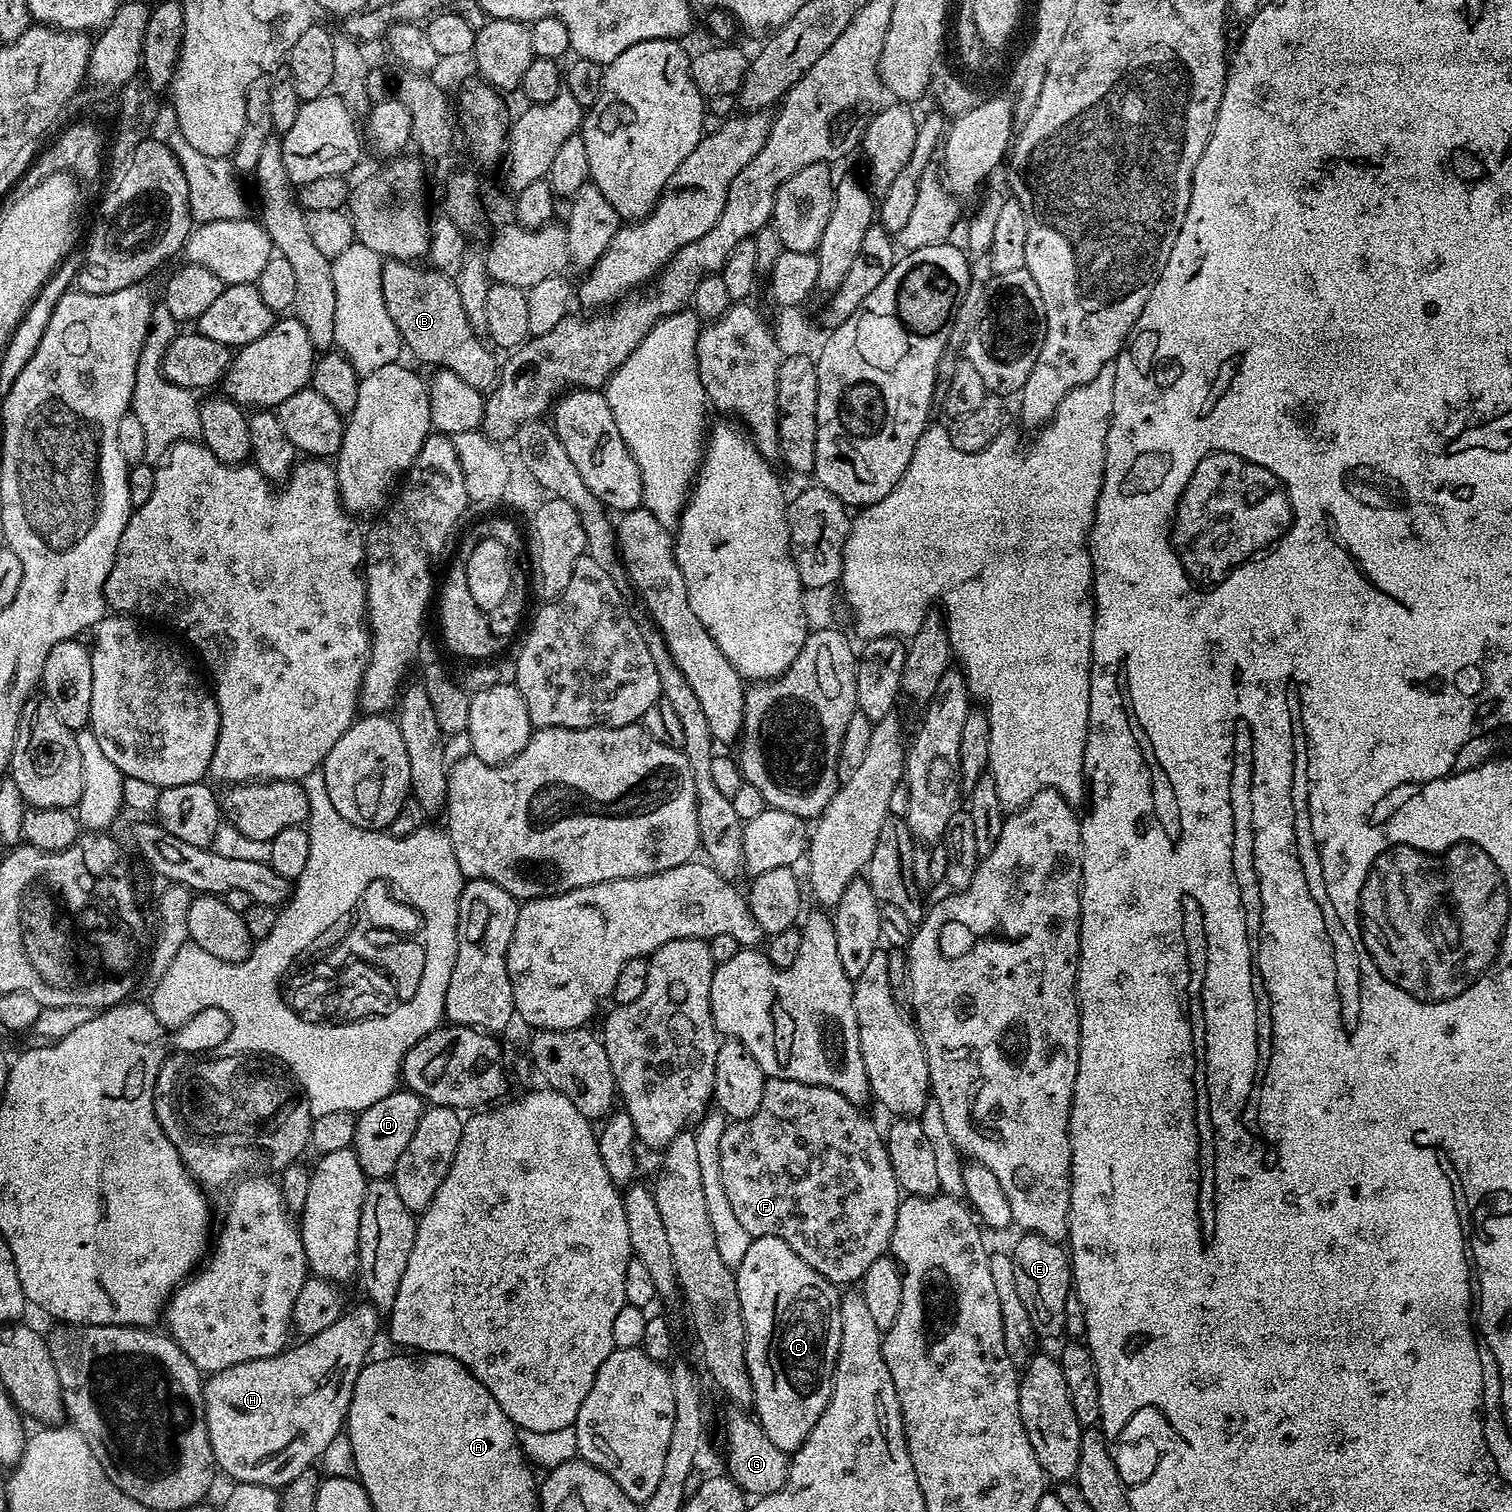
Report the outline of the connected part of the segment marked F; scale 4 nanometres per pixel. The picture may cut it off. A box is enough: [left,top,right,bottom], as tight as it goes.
[718,1079,902,1286]

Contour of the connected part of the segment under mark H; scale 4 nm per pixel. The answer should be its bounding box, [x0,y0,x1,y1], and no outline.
[204,1302,382,1490]

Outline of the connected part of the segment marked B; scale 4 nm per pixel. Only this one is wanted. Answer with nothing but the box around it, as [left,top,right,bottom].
[382,260,498,389]

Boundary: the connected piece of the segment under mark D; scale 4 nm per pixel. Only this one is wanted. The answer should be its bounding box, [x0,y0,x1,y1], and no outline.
[351,1090,425,1180]

